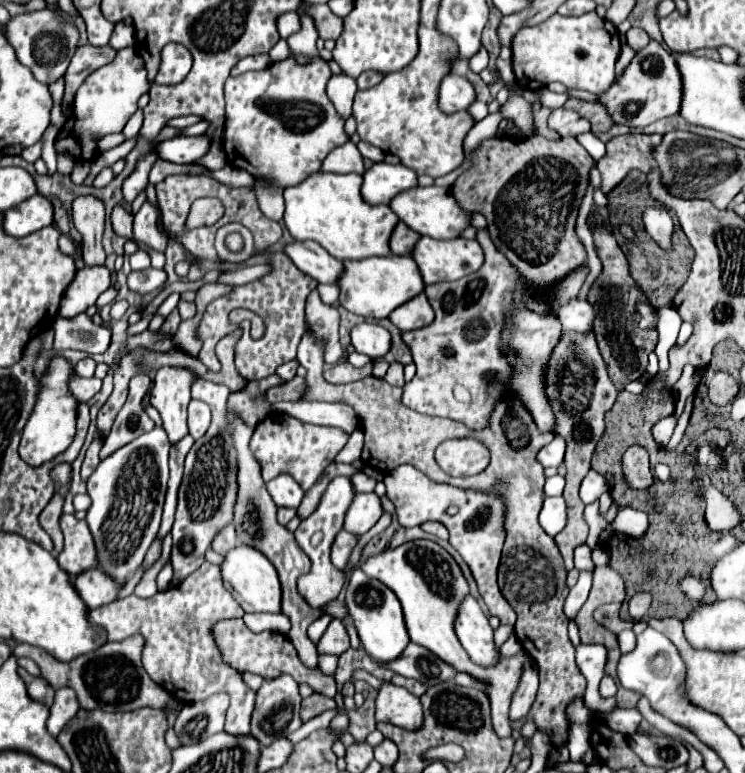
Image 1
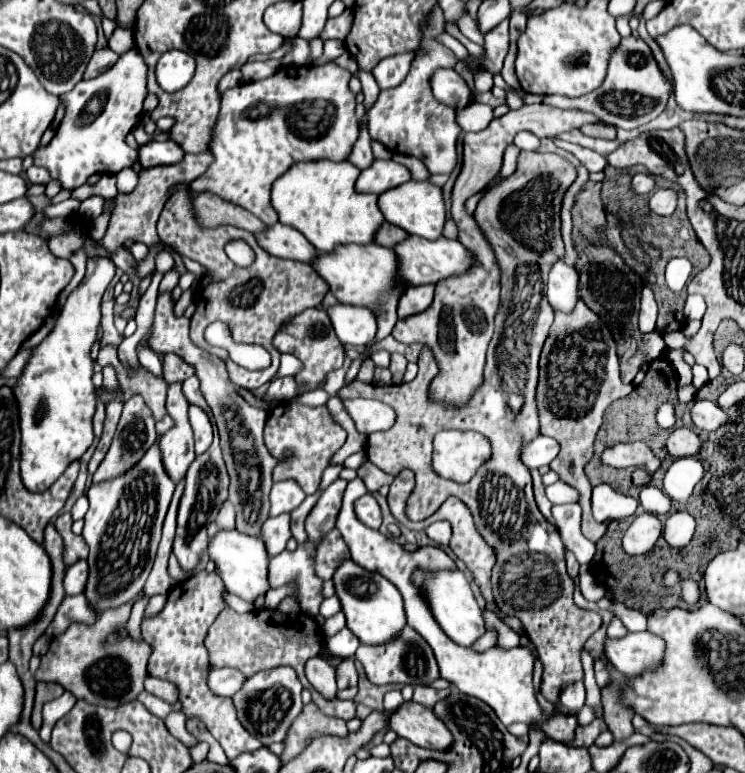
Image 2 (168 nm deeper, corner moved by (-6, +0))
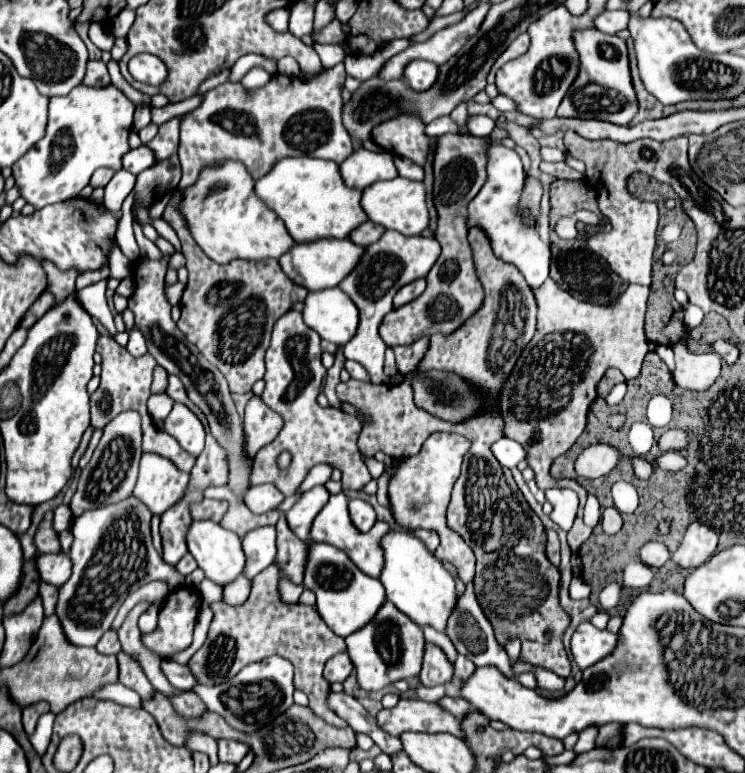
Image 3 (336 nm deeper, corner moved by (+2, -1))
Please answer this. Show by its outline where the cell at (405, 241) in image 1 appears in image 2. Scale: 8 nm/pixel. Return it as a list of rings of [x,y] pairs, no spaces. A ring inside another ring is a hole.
[[[384,223],[384,225],[380,227],[380,231],[376,233],[376,243],[394,249],[394,247],[396,247],[400,241],[404,241],[406,237],[408,237],[408,233],[406,233],[404,229],[400,229],[400,227],[392,225],[392,223]]]

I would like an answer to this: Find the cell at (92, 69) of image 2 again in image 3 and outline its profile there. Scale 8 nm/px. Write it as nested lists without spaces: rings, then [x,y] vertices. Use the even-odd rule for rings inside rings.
[[[90,60],[84,82],[86,82],[86,86],[94,86],[94,88],[110,86],[110,76],[108,76],[106,64],[102,60]]]

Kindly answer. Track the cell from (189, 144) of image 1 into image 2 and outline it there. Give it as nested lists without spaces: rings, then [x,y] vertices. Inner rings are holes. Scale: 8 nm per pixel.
[[[172,139],[170,141],[150,141],[150,143],[142,145],[138,151],[138,159],[144,169],[182,161],[184,155],[186,153],[182,149],[178,149],[176,141],[172,141]]]

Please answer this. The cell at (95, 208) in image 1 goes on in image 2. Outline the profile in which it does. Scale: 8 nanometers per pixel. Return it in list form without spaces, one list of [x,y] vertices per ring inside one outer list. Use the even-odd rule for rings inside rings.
[[[100,255],[88,259],[86,277],[70,293],[54,329],[34,349],[20,381],[14,385],[22,431],[20,469],[22,481],[30,491],[46,491],[76,457],[84,455],[94,439],[92,415],[96,411],[96,397],[90,347],[96,341],[100,323],[100,301],[114,273],[112,259]]]

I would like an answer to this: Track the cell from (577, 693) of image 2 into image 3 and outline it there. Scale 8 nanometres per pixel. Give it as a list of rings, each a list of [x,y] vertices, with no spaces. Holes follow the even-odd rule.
[[[536,668],[536,678],[538,678],[538,686],[546,688],[546,690],[560,690],[564,686],[564,678],[560,678],[548,670],[542,670],[542,668]]]

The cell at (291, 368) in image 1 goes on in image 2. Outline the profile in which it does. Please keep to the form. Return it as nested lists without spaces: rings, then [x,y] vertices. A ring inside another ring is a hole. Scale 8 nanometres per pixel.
[[[294,375],[288,377],[278,377],[270,383],[270,389],[266,391],[264,399],[266,401],[284,401],[284,399],[292,399],[296,395],[296,379]]]

